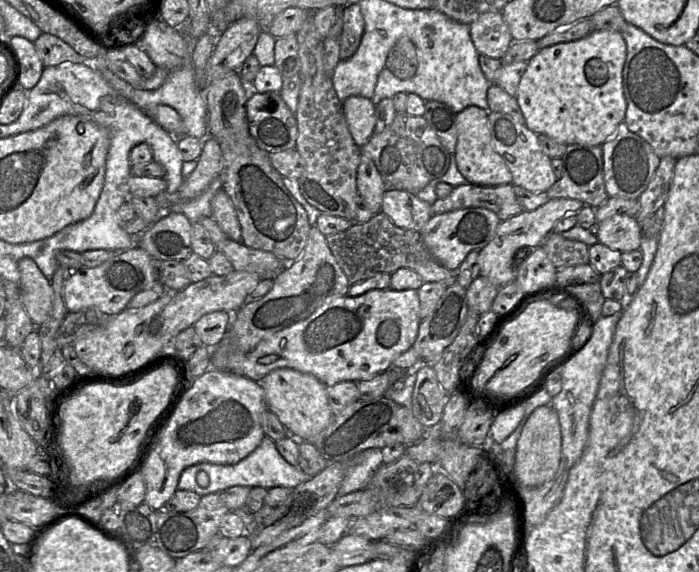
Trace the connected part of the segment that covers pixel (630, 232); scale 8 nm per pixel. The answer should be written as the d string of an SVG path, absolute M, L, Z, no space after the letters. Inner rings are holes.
M614 215L595 227L598 242L612 250L631 252L642 242L641 221L635 216Z

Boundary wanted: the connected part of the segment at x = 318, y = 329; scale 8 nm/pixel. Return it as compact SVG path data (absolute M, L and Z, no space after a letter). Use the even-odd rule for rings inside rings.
M373 289L356 297L328 297L308 318L263 339L247 354L243 376L261 382L275 369L290 368L315 376L327 387L343 381L371 379L391 368L393 361L412 347L421 321L419 308L418 292L414 289Z

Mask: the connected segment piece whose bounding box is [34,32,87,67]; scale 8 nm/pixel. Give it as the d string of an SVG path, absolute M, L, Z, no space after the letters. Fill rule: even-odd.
M42 32L34 45L45 67L64 62L83 63L87 60L59 37L49 33Z

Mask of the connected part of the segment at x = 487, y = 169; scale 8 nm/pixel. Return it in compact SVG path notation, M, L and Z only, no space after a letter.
M468 106L456 115L458 139L455 159L458 170L466 180L479 186L512 184L512 174L501 155L494 149L488 126L487 112L477 106Z

